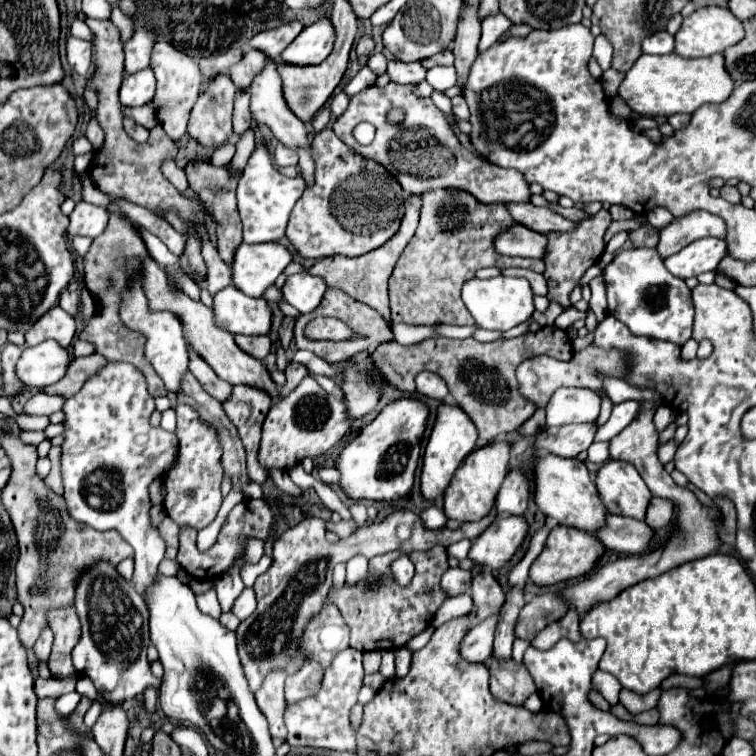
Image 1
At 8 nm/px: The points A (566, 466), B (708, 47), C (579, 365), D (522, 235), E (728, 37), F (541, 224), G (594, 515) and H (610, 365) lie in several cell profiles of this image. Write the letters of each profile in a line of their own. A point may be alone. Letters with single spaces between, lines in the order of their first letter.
A G
B E
C H
D
F

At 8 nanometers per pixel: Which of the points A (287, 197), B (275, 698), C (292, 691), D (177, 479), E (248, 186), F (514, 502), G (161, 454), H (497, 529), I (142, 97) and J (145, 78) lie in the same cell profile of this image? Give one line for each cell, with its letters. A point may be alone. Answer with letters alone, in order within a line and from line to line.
A E
B
C
D
F
G
H
I J

